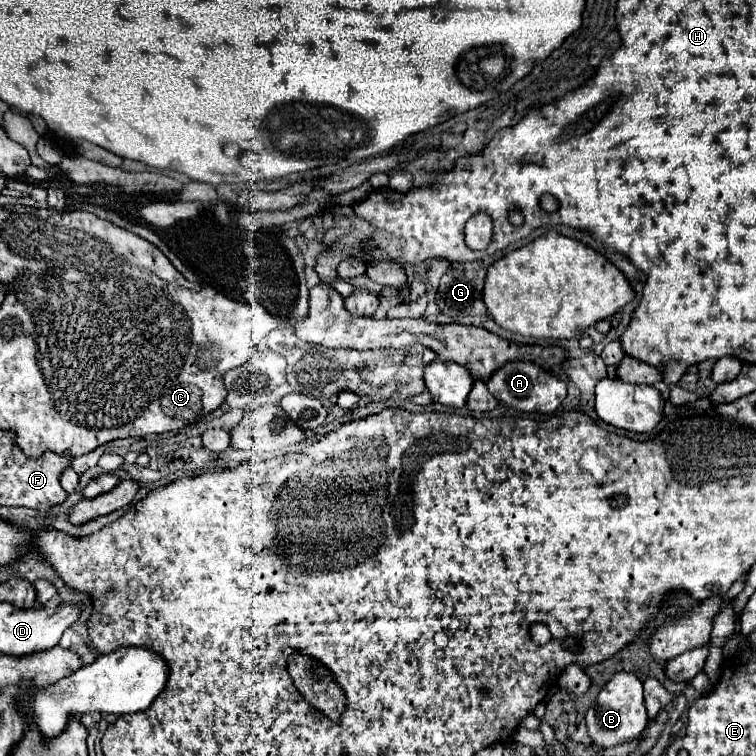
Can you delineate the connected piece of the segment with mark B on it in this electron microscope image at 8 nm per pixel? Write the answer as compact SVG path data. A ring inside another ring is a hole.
M616 673L598 693L594 705L588 707L584 719L586 719L586 727L588 727L588 737L592 739L594 745L598 745L602 749L638 739L648 725L648 713L644 707L640 679L632 673Z

